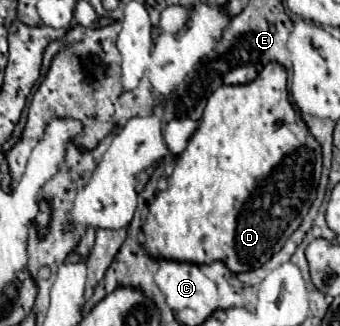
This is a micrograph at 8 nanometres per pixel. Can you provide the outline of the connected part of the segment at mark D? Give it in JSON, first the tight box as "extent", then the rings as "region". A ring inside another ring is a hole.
{"extent":[143,63,321,273],"region":[[[267,63],[255,81],[245,83],[245,85],[221,85],[209,97],[207,107],[205,107],[205,113],[203,113],[203,117],[199,121],[197,131],[193,133],[187,149],[175,161],[173,173],[167,179],[167,183],[169,183],[167,191],[157,193],[155,199],[153,199],[153,203],[149,205],[149,213],[147,213],[145,227],[143,227],[145,249],[153,257],[175,259],[175,261],[191,261],[191,263],[197,263],[197,265],[213,263],[213,261],[223,261],[233,273],[257,269],[263,263],[267,263],[285,245],[285,241],[291,237],[291,233],[301,225],[303,217],[307,215],[307,211],[309,211],[309,207],[311,207],[311,203],[315,199],[315,189],[317,189],[319,177],[321,177],[321,145],[311,135],[309,127],[305,125],[305,121],[301,119],[301,115],[293,109],[293,105],[289,101],[289,93],[287,93],[287,71],[285,71],[285,67],[279,65],[279,63]]]}

